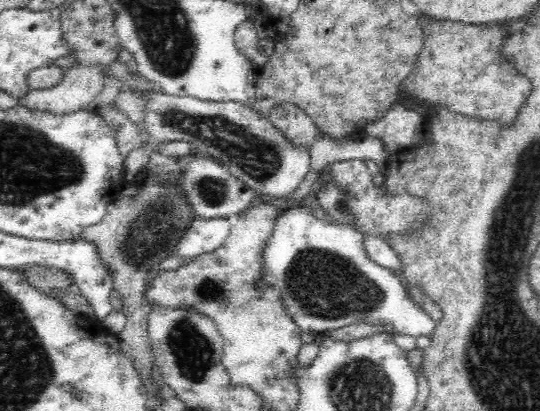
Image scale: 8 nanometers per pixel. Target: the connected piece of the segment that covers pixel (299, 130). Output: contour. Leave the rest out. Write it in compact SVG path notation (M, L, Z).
M285 103L275 107L269 120L298 149L307 149L309 152L313 147L317 129L314 122L296 105Z

